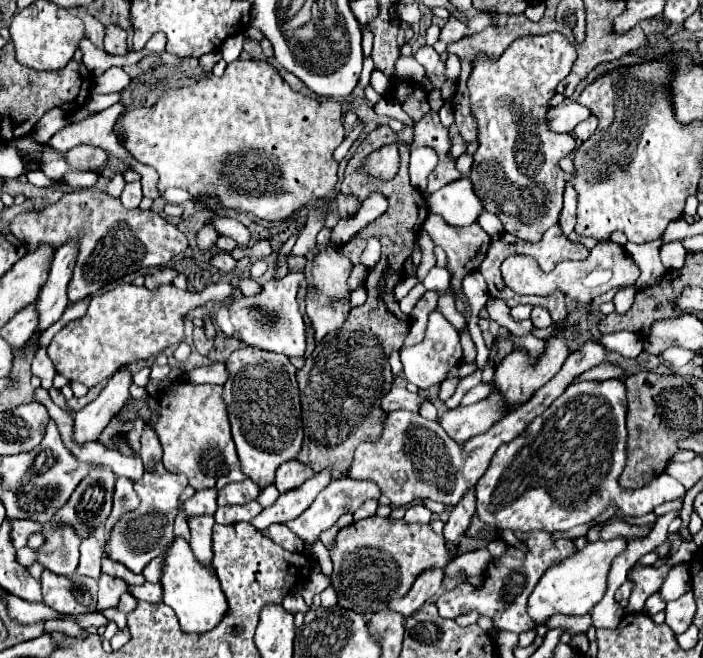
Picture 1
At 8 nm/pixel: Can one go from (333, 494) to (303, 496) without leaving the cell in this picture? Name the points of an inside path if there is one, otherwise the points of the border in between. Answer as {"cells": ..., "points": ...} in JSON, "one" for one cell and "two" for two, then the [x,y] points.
{"cells":"two","points":[[287,524],[304,513],[312,505],[318,493],[331,483],[331,480]]}

